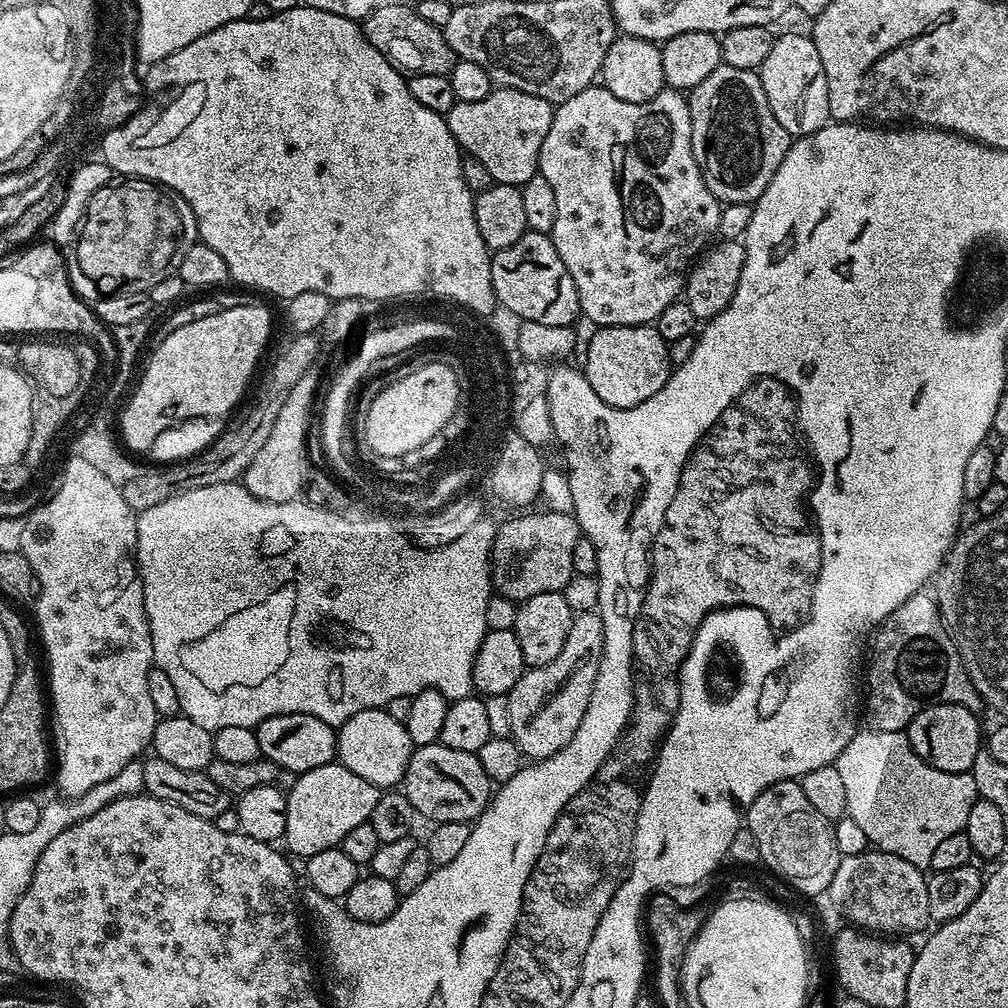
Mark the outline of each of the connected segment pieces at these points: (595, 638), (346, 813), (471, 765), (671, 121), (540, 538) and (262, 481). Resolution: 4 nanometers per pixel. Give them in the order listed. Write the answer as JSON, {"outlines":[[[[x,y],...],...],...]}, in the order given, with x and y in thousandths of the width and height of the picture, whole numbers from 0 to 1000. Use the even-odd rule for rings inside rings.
{"outlines":[[[[594,606],[572,607],[567,612],[565,629],[562,629],[562,641],[558,641],[550,657],[542,661],[524,663],[502,691],[504,715],[508,717],[506,730],[516,742],[520,752],[529,755],[546,752],[573,724],[585,685],[589,685],[589,673],[593,669],[595,647],[599,643],[599,622]]],[[[330,756],[297,767],[292,782],[286,784],[284,789],[284,823],[280,833],[281,836],[286,836],[285,844],[291,850],[305,851],[319,843],[336,841],[339,831],[343,831],[343,827],[347,827],[351,819],[366,816],[379,786],[363,776],[363,772],[355,772],[351,764],[336,756]]],[[[438,737],[418,738],[412,743],[405,757],[405,763],[399,775],[399,785],[407,800],[412,804],[414,811],[429,813],[433,817],[442,815],[458,815],[459,817],[471,814],[484,801],[490,789],[490,777],[479,763],[473,747],[462,744],[450,744]]],[[[588,85],[569,93],[569,97],[551,104],[546,129],[542,129],[542,141],[538,141],[534,171],[542,177],[542,181],[546,181],[546,185],[550,185],[552,215],[546,233],[550,248],[554,248],[554,256],[558,256],[562,268],[565,268],[565,276],[569,276],[575,308],[580,318],[588,317],[588,322],[597,325],[608,325],[614,321],[646,322],[653,315],[653,312],[661,308],[661,304],[676,297],[681,275],[688,259],[703,245],[707,237],[705,234],[711,233],[716,202],[700,185],[692,161],[688,157],[685,109],[682,98],[674,90],[654,91],[652,95],[645,97],[645,101],[617,101],[617,97],[609,97],[609,93],[605,93],[605,89],[598,85]]],[[[566,507],[561,508],[528,508],[516,510],[513,516],[504,516],[492,525],[492,533],[488,539],[488,582],[495,590],[504,595],[519,597],[530,589],[543,587],[559,587],[562,577],[569,570],[569,540],[576,534],[575,519]]],[[[310,367],[304,369],[293,380],[292,385],[284,394],[284,399],[280,402],[280,407],[276,410],[276,415],[272,418],[272,423],[269,424],[268,433],[241,470],[242,485],[248,490],[252,490],[252,494],[260,494],[264,498],[288,498],[295,495],[303,487],[303,481],[308,471],[308,464],[306,464],[306,420],[310,417],[310,400],[313,397],[313,371],[313,369]]]]}

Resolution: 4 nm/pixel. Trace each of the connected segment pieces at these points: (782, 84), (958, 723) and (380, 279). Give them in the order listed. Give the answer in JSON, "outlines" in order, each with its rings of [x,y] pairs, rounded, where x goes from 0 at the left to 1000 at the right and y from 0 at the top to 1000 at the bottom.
{"outlines":[[[[782,32],[779,36],[771,35],[764,46],[764,54],[760,54],[760,62],[752,68],[756,89],[760,89],[760,101],[764,101],[764,109],[768,109],[768,117],[776,121],[783,135],[793,137],[803,135],[822,122],[823,97],[819,85],[819,69],[815,69],[815,58],[812,58],[812,46],[808,46],[805,35],[794,32]]],[[[926,696],[910,705],[901,717],[899,729],[907,748],[923,760],[939,766],[963,766],[968,749],[974,744],[972,714],[958,698],[934,698]]],[[[305,6],[269,14],[262,21],[233,20],[208,30],[208,34],[200,34],[200,38],[188,42],[188,46],[181,46],[181,50],[161,58],[156,63],[146,64],[144,71],[147,71],[143,77],[141,75],[144,92],[163,91],[166,87],[175,87],[175,92],[164,101],[163,107],[140,106],[119,126],[104,130],[102,162],[120,176],[149,179],[177,191],[192,212],[195,235],[208,244],[208,248],[220,252],[220,260],[224,260],[231,279],[279,294],[282,300],[305,290],[323,292],[330,299],[351,296],[362,300],[393,298],[396,294],[417,294],[422,290],[425,294],[445,294],[450,301],[476,313],[493,309],[486,272],[488,250],[482,240],[478,240],[474,220],[470,220],[472,200],[470,191],[458,177],[456,143],[450,133],[446,133],[443,118],[419,105],[419,101],[414,101],[411,93],[407,93],[402,72],[367,46],[354,21]]]]}

